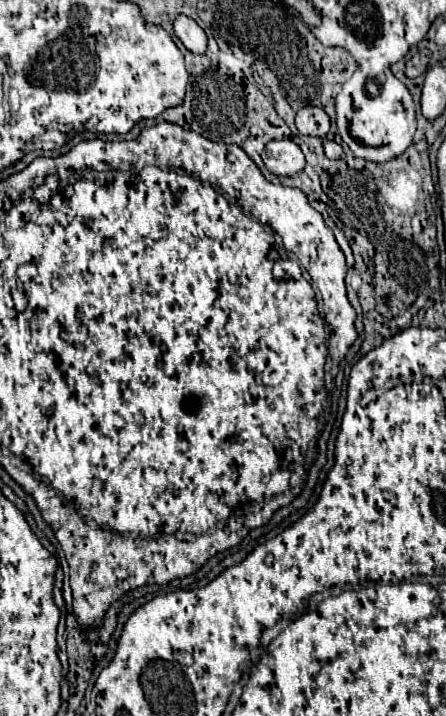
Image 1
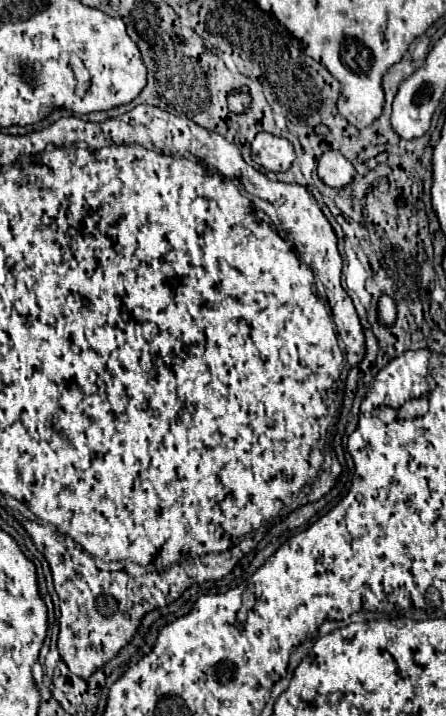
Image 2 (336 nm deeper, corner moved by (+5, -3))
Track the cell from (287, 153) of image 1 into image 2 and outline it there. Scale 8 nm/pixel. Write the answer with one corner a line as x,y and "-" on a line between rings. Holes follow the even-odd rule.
260,132
252,142
252,160
266,170
286,172
292,166
294,158
294,148
286,138

